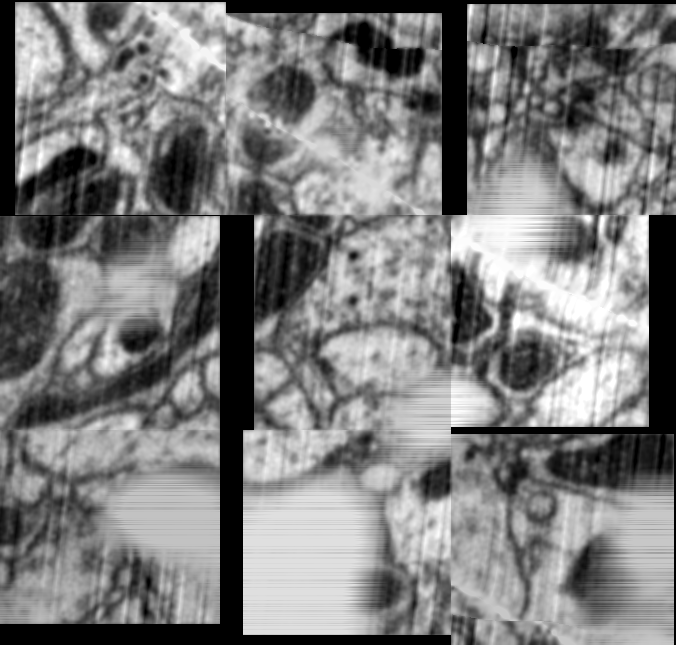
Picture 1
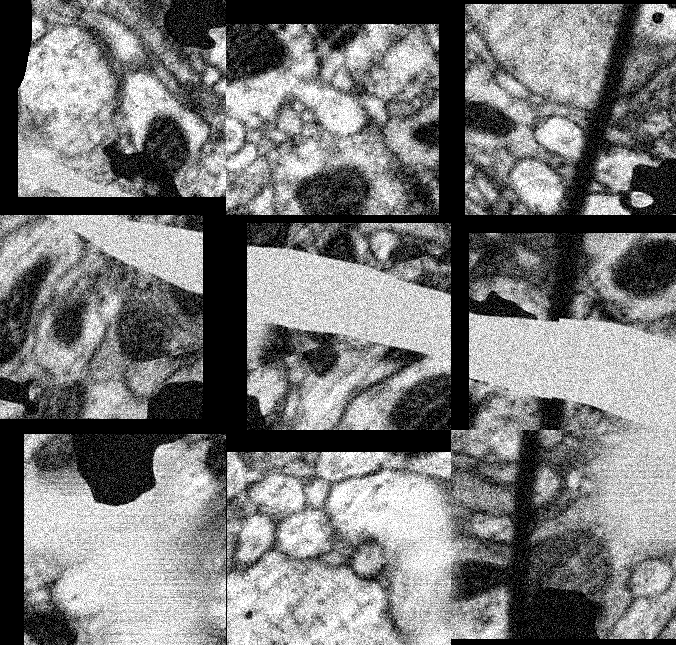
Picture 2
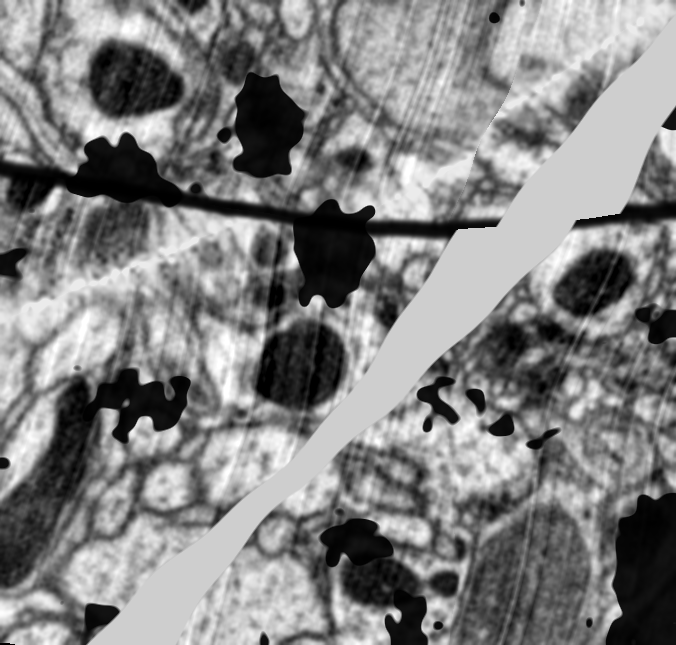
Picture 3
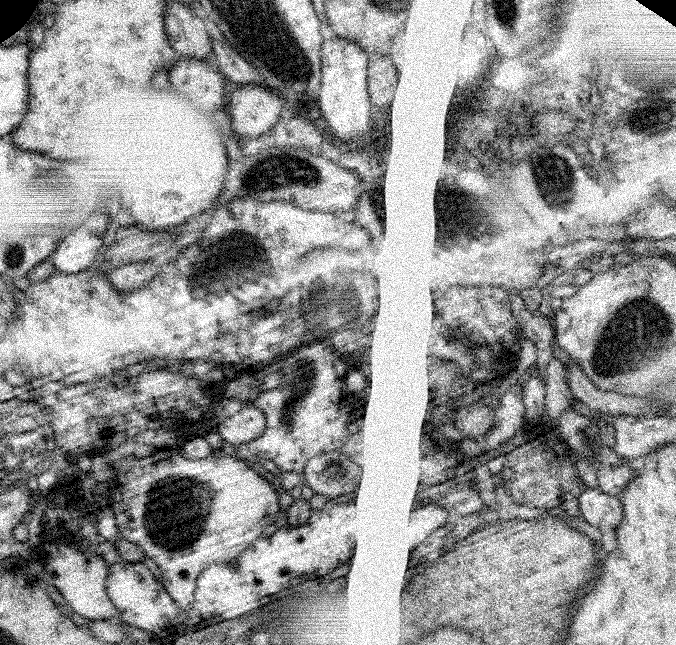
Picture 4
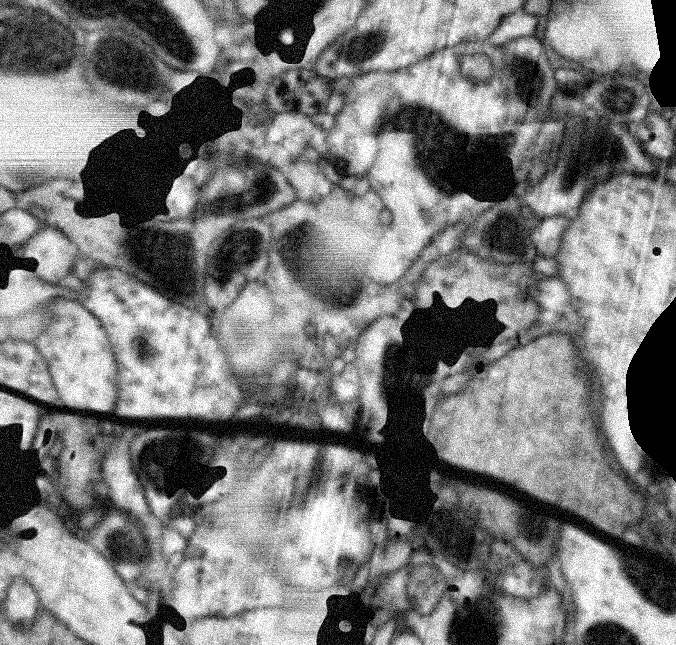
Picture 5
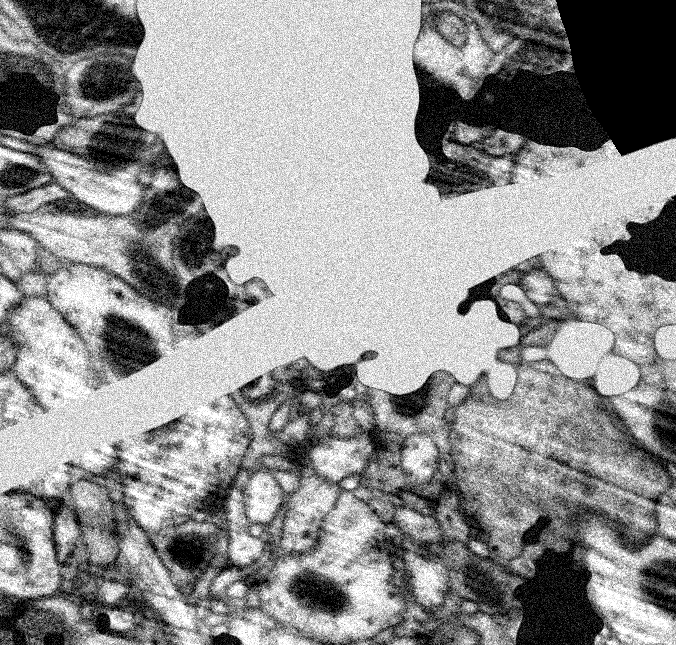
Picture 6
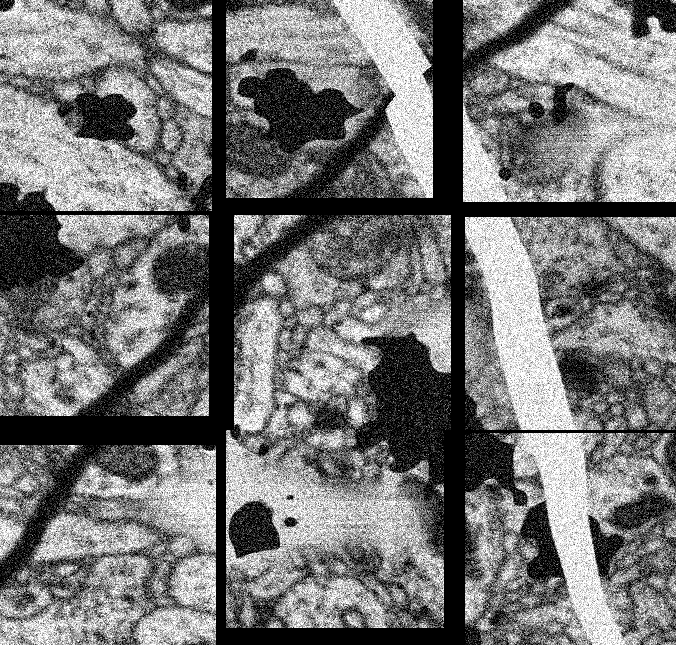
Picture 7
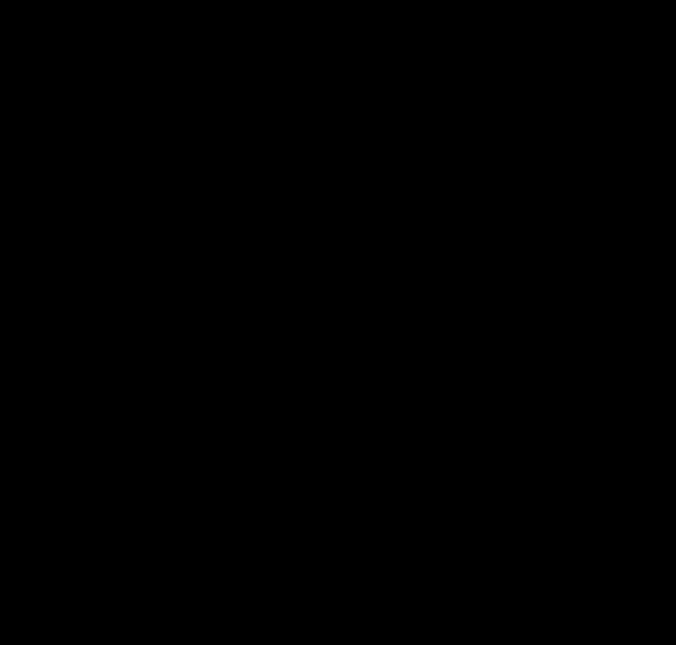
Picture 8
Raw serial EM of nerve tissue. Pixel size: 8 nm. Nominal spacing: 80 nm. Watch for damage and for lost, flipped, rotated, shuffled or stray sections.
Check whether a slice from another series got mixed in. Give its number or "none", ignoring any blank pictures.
7

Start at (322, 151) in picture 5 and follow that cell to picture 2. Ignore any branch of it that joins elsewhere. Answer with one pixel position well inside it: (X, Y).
(226, 136)

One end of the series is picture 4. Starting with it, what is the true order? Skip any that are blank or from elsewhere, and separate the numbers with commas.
4, 3, 2, 6, 5, 1

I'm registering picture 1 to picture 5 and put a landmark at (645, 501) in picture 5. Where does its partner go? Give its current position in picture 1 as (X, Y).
(331, 460)

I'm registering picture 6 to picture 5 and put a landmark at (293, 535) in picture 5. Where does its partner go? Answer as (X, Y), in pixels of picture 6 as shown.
(322, 590)

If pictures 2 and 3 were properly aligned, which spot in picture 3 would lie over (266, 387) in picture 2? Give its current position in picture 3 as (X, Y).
(126, 315)

